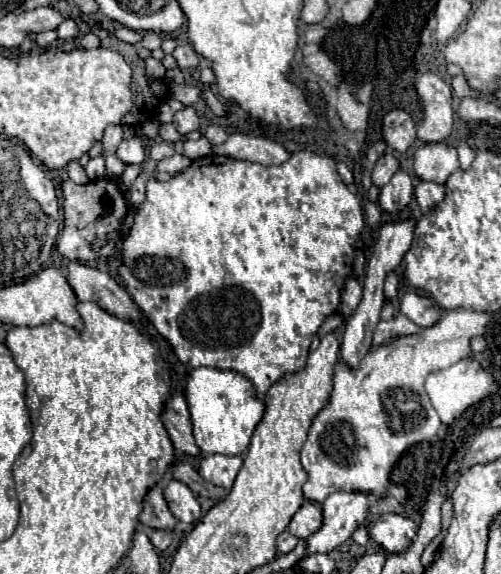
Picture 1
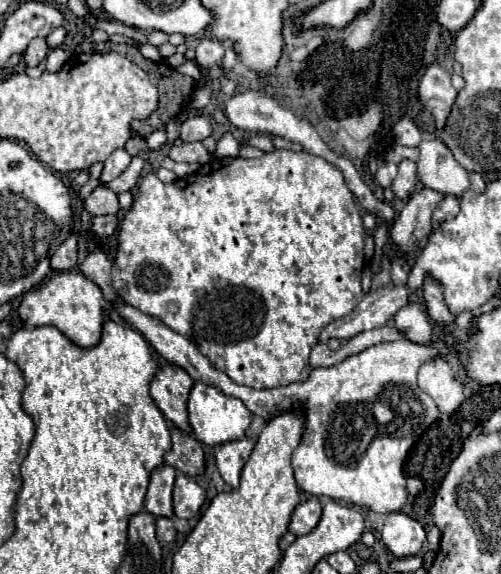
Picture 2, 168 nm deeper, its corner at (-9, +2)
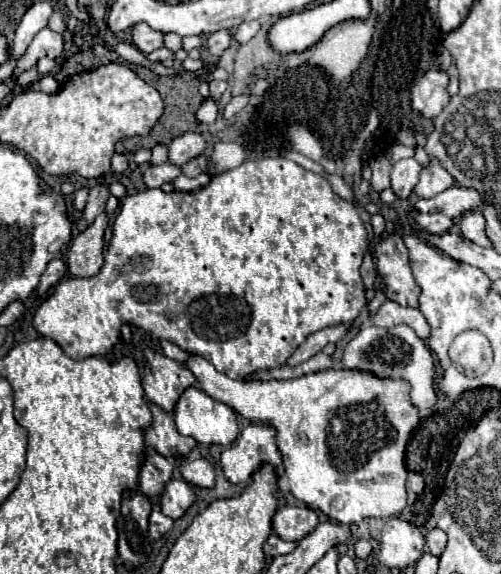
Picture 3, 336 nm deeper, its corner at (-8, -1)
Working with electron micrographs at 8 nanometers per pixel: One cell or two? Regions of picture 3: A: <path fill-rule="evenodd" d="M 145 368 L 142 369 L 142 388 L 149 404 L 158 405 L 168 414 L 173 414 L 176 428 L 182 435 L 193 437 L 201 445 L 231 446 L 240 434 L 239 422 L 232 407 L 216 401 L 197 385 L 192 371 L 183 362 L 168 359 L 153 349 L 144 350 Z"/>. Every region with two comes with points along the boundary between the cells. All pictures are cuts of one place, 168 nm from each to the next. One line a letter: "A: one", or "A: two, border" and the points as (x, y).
A: two, border (196, 385), (188, 386), (179, 395), (175, 402), (173, 413)

